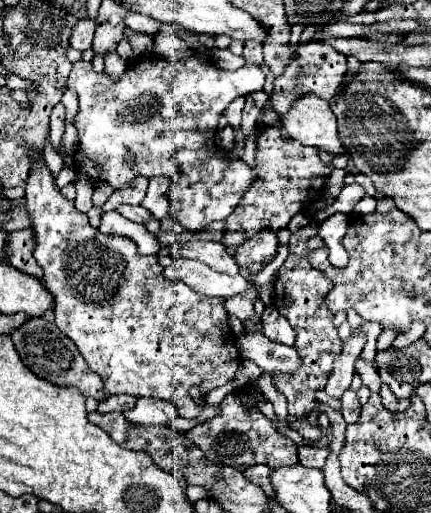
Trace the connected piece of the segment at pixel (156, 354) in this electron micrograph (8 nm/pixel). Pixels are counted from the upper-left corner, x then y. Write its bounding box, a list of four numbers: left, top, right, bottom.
[27,164,239,420]

